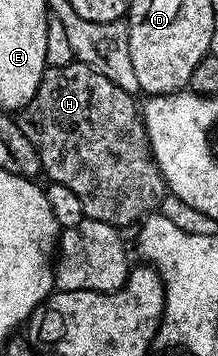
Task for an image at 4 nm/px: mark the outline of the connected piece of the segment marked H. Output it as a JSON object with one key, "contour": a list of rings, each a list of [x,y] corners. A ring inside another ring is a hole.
{"contour":[[[75,62],[68,66],[47,68],[46,73],[40,78],[40,86],[36,90],[32,102],[25,104],[16,116],[20,130],[24,130],[24,134],[28,134],[28,142],[32,142],[32,146],[36,146],[36,154],[42,163],[42,172],[45,175],[50,175],[49,179],[53,183],[68,186],[68,190],[72,190],[72,194],[76,194],[76,198],[80,198],[80,206],[84,206],[84,214],[87,218],[111,224],[119,230],[126,230],[129,224],[135,223],[134,225],[137,225],[145,220],[149,213],[161,205],[163,196],[167,195],[168,192],[164,178],[160,174],[158,164],[154,161],[154,155],[150,149],[150,139],[146,136],[146,124],[142,120],[139,101],[134,101],[134,98],[131,93],[120,90],[120,86],[116,86],[116,82],[108,82],[108,78],[104,78],[104,74],[92,70],[87,64]]]}

